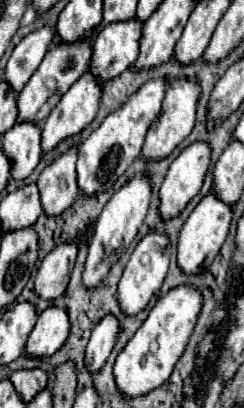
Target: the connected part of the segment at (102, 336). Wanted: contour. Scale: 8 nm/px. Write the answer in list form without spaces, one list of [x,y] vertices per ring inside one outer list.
[[[110,313],[104,315],[100,323],[94,327],[86,347],[86,365],[90,371],[98,371],[104,365],[112,347],[116,345],[118,335],[120,335],[120,321]]]

